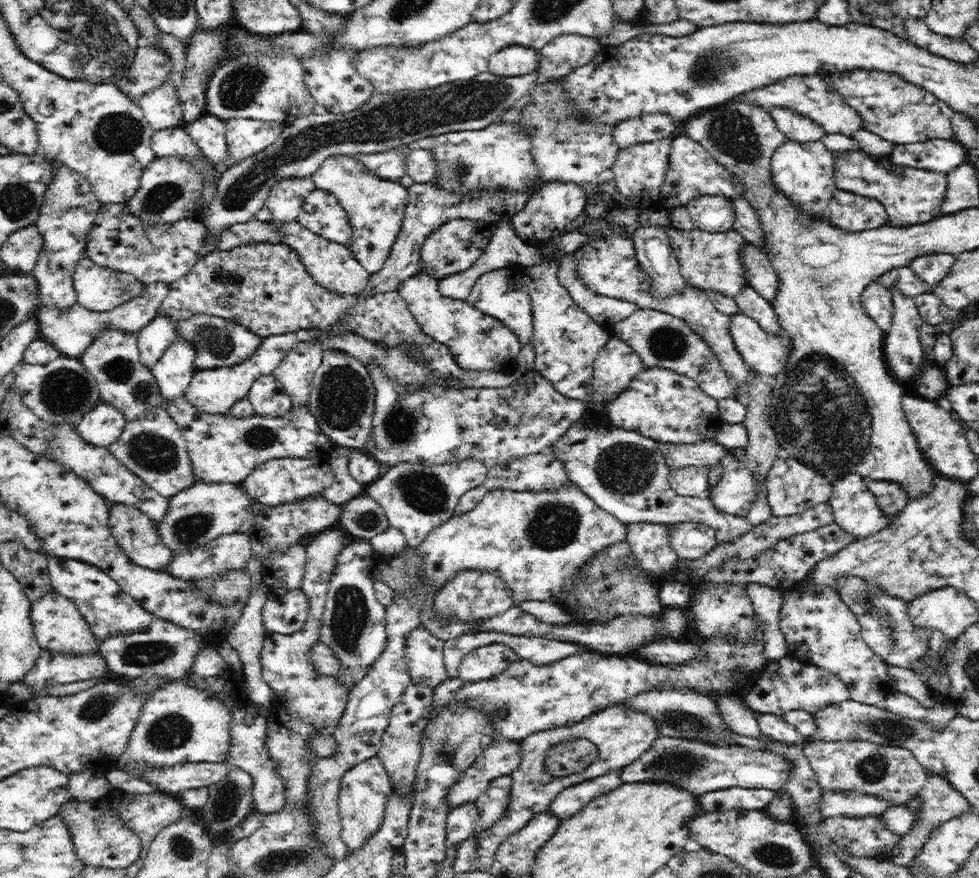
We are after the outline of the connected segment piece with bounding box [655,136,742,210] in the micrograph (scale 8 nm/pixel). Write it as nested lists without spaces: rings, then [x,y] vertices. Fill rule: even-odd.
[[[678,136],[672,140],[668,168],[656,194],[655,205],[658,208],[670,210],[702,195],[721,195],[728,199],[734,194],[742,195],[742,185],[700,143],[688,136]]]

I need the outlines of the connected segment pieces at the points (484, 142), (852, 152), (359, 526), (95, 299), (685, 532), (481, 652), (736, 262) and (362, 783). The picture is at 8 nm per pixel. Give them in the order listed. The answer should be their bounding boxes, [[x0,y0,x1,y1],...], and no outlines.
[[434,119,536,192],[832,148,946,225],[339,495,389,540],[74,258,147,312],[666,520,716,561],[459,642,519,683],[668,226,746,298],[338,756,392,851]]

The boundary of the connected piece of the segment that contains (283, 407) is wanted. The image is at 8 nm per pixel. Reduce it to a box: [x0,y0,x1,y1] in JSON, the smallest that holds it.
[247,373,292,418]

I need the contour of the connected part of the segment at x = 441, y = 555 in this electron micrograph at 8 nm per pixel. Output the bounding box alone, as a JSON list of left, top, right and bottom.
[418,480,626,602]

